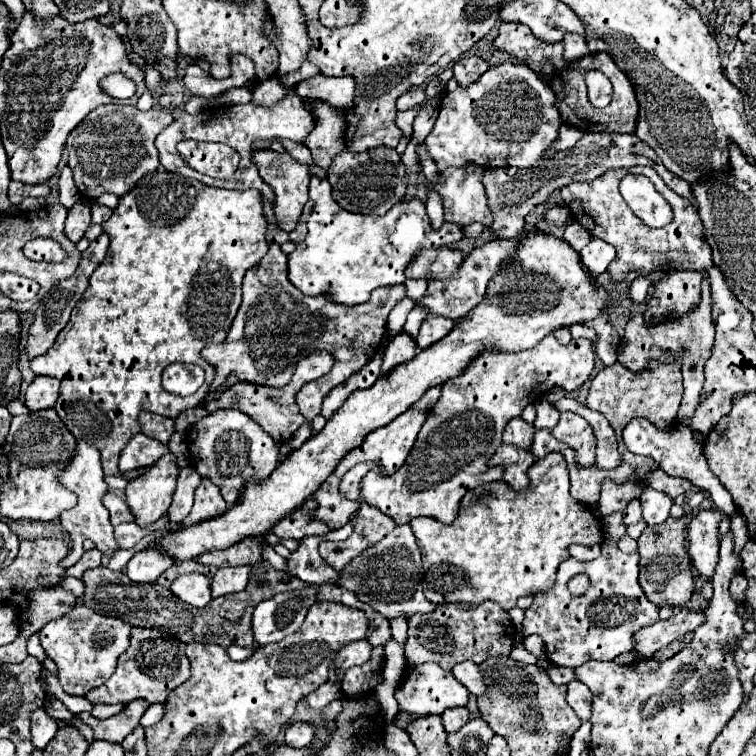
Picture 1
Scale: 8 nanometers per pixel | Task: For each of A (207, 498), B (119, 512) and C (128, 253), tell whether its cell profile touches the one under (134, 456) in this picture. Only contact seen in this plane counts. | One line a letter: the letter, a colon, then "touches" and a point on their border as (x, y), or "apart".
A: apart
B: apart
C: touches (119, 455)

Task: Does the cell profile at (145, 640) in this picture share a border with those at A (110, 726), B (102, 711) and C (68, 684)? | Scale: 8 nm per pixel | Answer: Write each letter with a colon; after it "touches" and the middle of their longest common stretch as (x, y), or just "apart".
A: touches (138, 698)
B: touches (109, 704)
C: touches (115, 667)

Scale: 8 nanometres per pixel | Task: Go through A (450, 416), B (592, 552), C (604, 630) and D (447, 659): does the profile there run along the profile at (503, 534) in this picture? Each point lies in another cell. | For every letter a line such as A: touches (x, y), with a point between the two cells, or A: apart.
A: touches (459, 505)
B: touches (579, 544)
C: touches (555, 578)
D: touches (474, 604)

